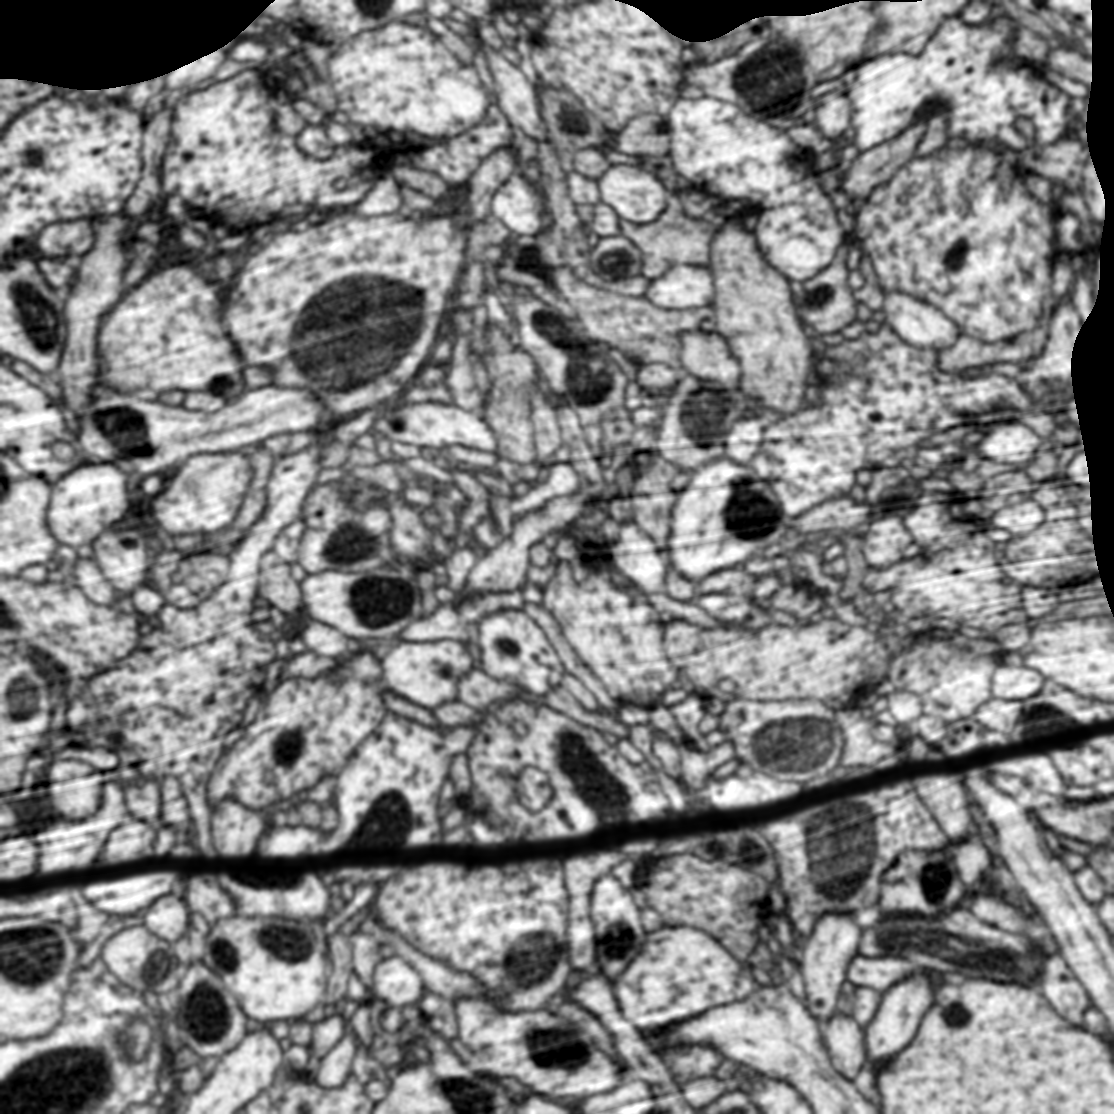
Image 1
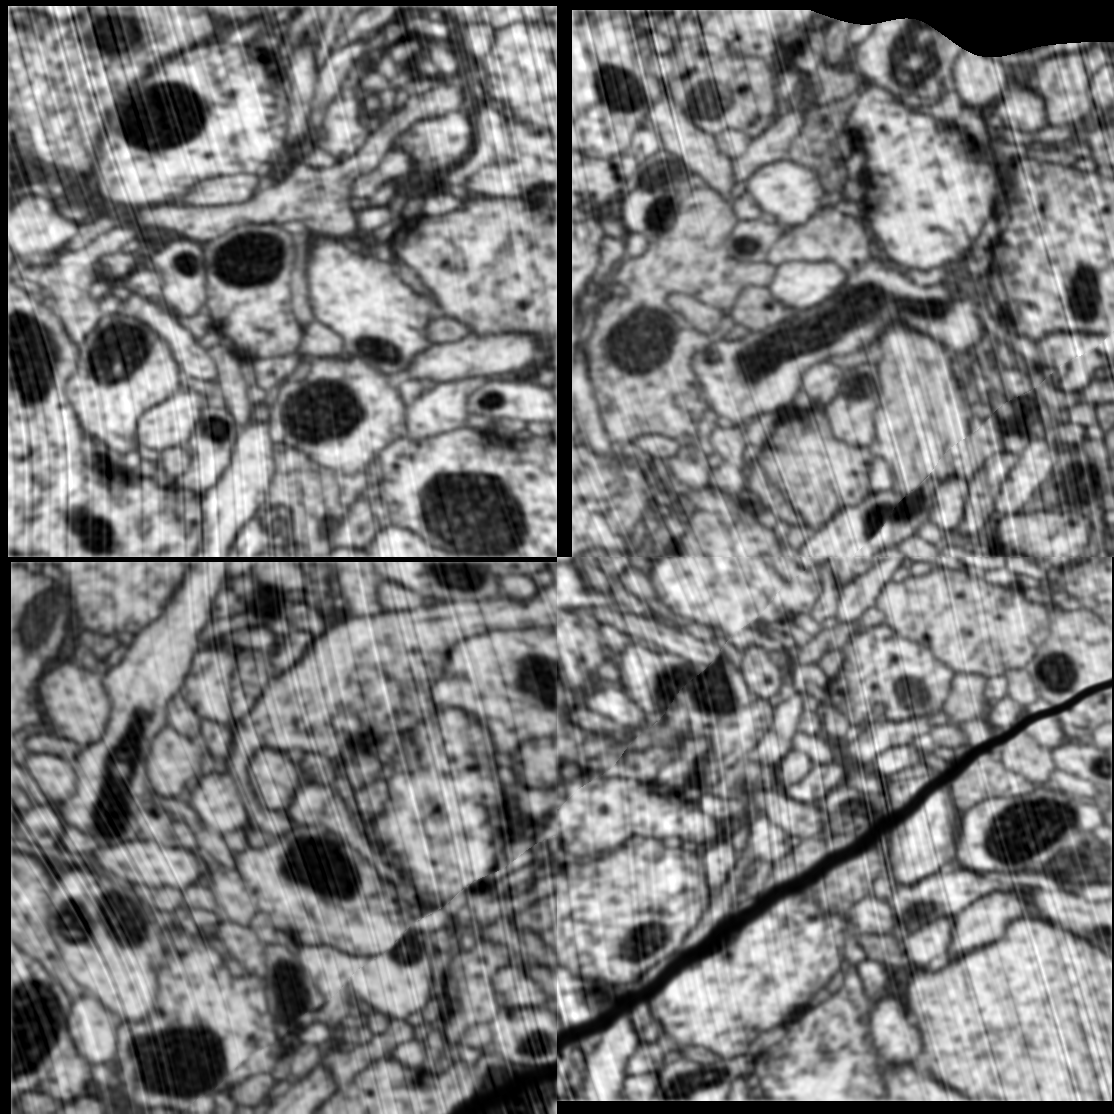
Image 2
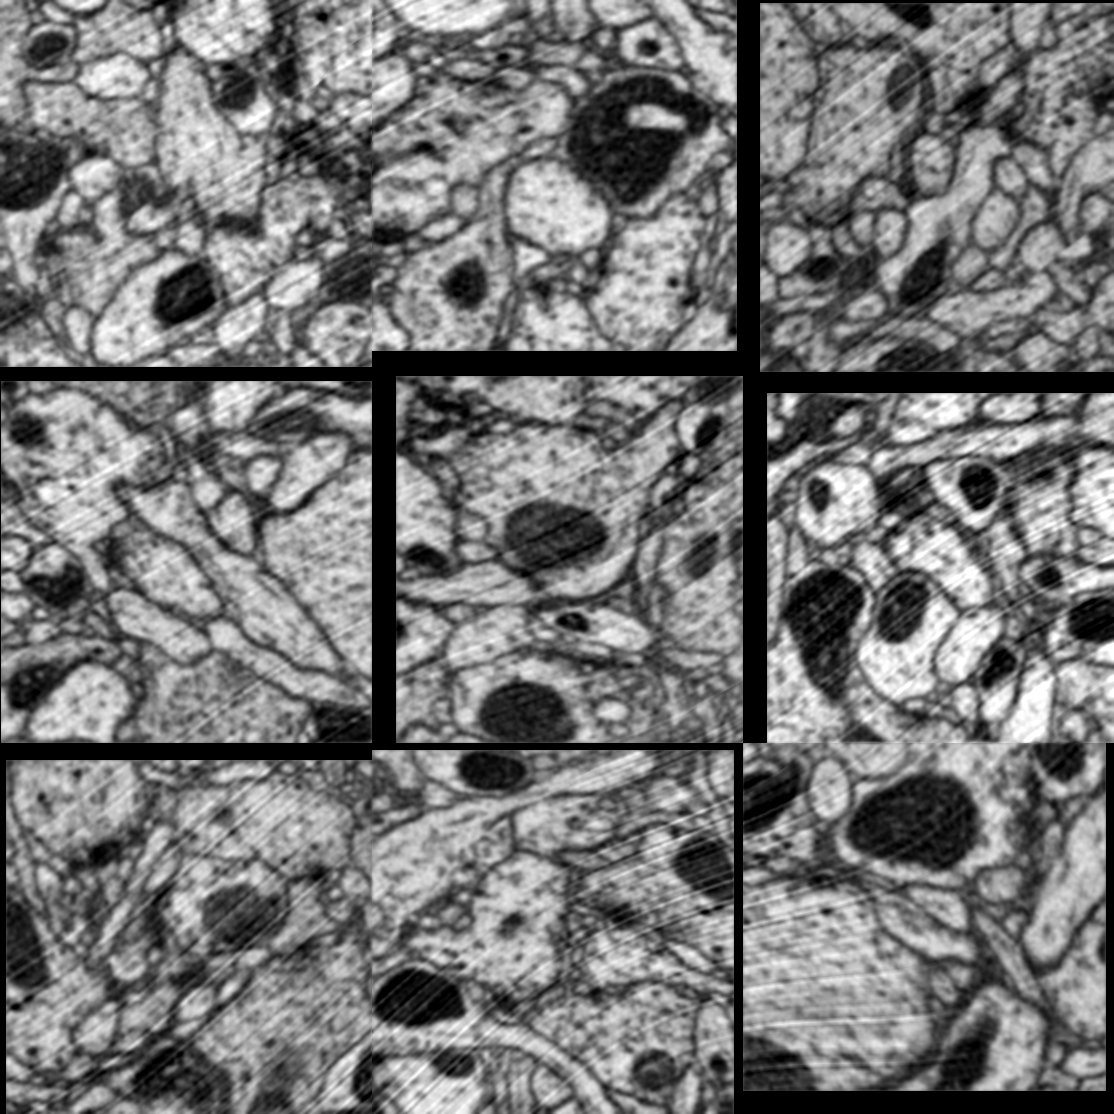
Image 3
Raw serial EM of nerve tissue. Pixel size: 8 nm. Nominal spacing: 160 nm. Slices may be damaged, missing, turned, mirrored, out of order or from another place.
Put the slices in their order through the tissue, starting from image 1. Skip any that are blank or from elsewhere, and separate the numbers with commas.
1, 3, 2

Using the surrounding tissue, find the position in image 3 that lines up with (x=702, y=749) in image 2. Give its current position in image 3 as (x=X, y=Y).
(x=685, y=906)

